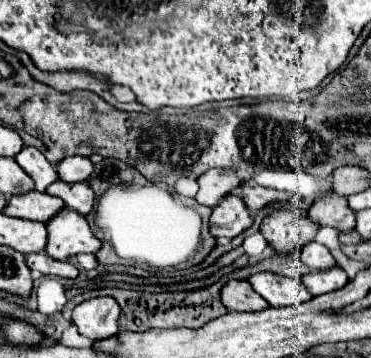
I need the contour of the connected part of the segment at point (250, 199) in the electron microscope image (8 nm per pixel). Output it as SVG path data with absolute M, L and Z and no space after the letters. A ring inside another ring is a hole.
M244 179L238 189L240 189L242 201L246 201L246 207L248 207L252 213L256 213L258 209L262 209L262 207L268 205L268 203L286 201L286 199L288 199L288 193L278 191L278 189L260 187L260 185L256 185L252 179Z

